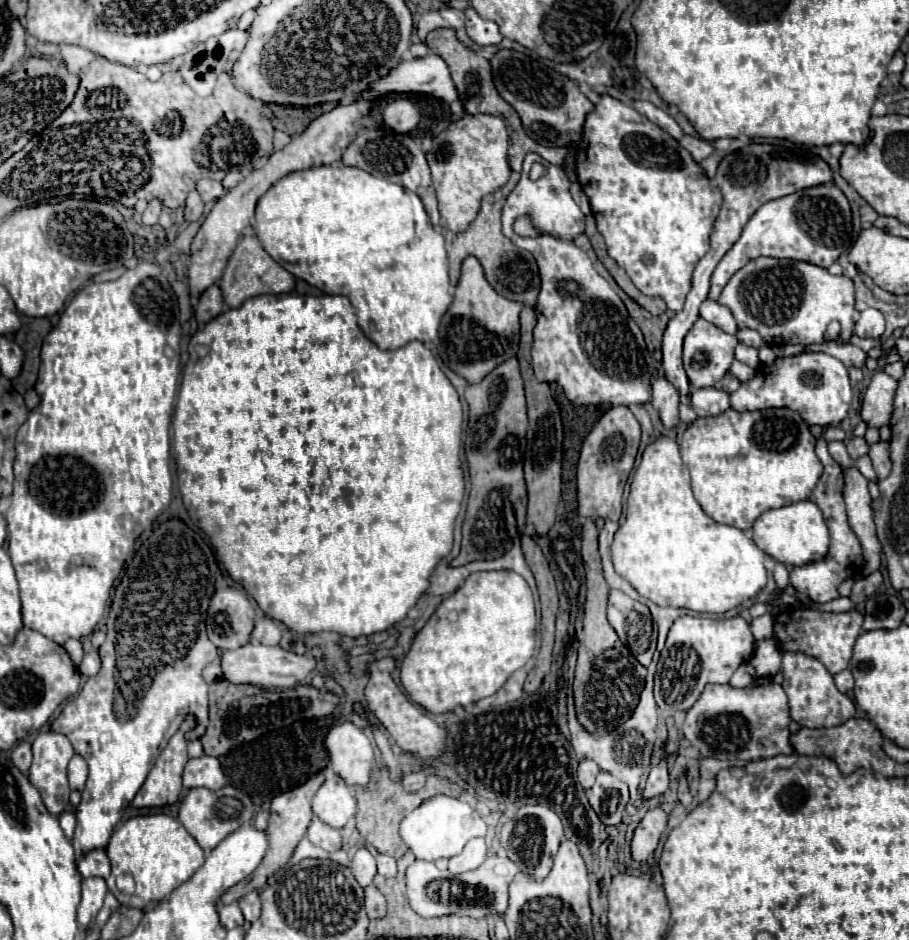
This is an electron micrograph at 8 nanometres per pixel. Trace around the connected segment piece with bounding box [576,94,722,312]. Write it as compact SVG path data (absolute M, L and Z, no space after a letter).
M600 94L600 102L594 106L594 116L588 116L582 138L578 142L578 160L576 160L576 168L578 168L578 180L582 184L582 190L586 192L590 206L592 206L592 214L596 218L598 224L598 232L604 236L606 246L608 246L608 254L618 262L620 268L626 270L626 274L630 276L630 280L634 282L634 286L646 294L646 296L658 296L666 302L668 310L678 312L684 306L684 298L690 290L690 280L692 280L692 270L696 268L696 262L708 252L708 244L710 244L710 232L712 232L712 224L716 220L716 214L720 210L720 192L710 184L710 180L706 178L706 174L702 172L702 168L694 162L694 158L688 154L688 150L684 150L670 134L666 134L662 128L658 128L656 124L648 122L648 118L644 118L640 112L636 112L632 106L612 98L610 94Z

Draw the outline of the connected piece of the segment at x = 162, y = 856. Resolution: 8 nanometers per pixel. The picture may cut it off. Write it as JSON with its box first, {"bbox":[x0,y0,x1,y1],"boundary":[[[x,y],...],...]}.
{"bbox":[106,814,204,910],"boundary":[[[166,814],[134,816],[126,820],[110,836],[106,854],[112,864],[112,874],[110,874],[112,878],[108,880],[110,890],[114,892],[114,896],[118,896],[120,892],[114,886],[114,878],[120,874],[132,874],[136,882],[136,892],[132,896],[122,898],[122,904],[132,908],[146,906],[140,910],[148,910],[154,904],[168,898],[168,894],[172,894],[174,888],[186,882],[204,864],[204,850],[198,846],[198,842],[188,834],[188,830],[176,818]]]}

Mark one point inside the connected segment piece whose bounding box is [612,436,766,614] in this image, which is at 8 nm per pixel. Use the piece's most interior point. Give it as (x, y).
(668, 549)

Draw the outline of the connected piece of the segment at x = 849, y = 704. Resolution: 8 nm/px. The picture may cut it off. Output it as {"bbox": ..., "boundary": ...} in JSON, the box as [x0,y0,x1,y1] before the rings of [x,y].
{"bbox":[782,652,856,728],"boundary":[[[784,652],[782,674],[784,674],[782,688],[788,696],[790,718],[794,722],[798,722],[800,726],[832,728],[832,726],[844,724],[846,720],[850,720],[854,716],[854,712],[856,712],[854,702],[836,688],[832,674],[824,668],[824,664],[818,658],[806,656],[804,652]]]}

